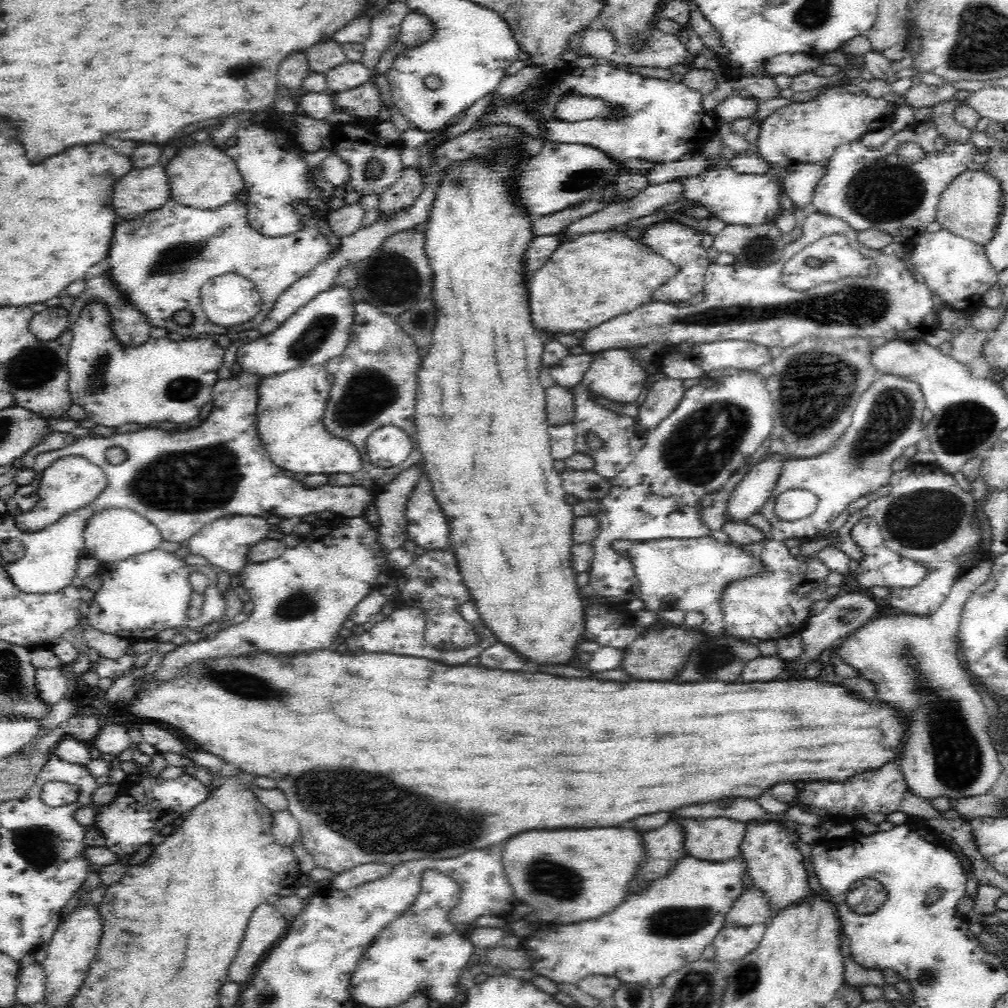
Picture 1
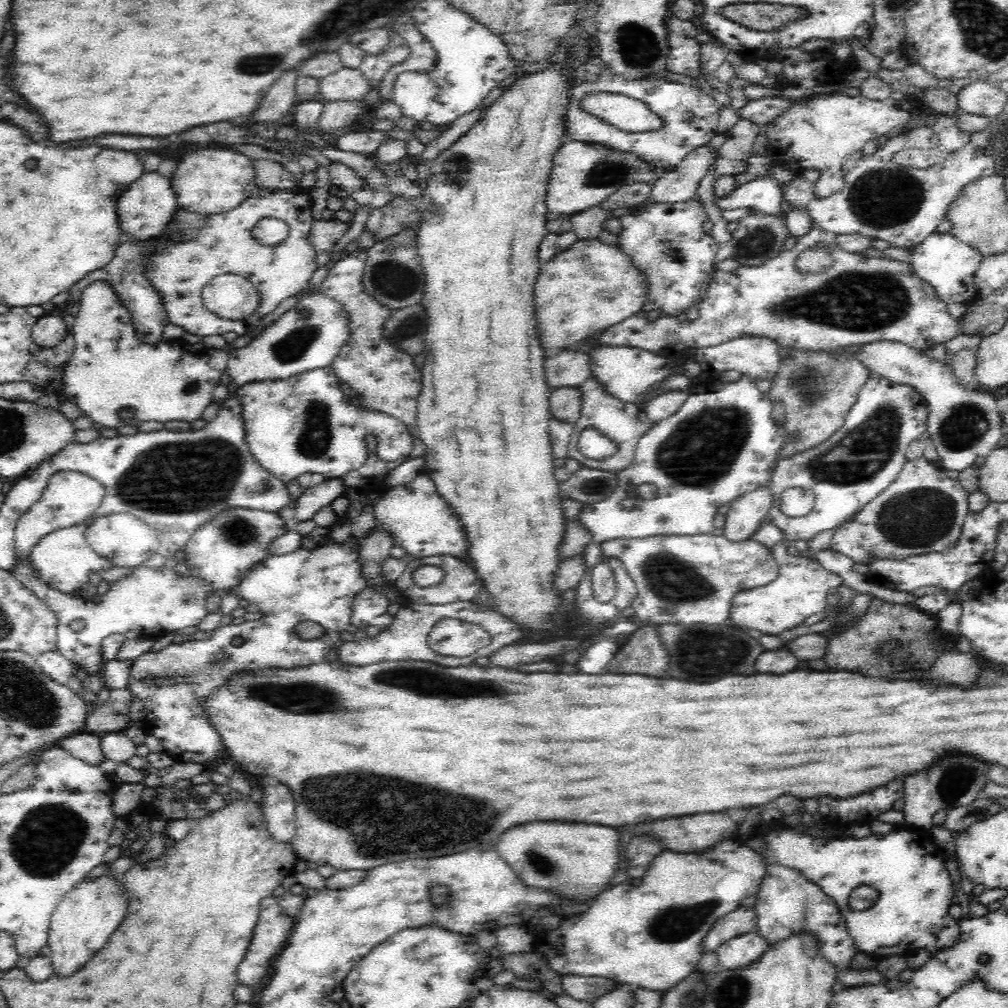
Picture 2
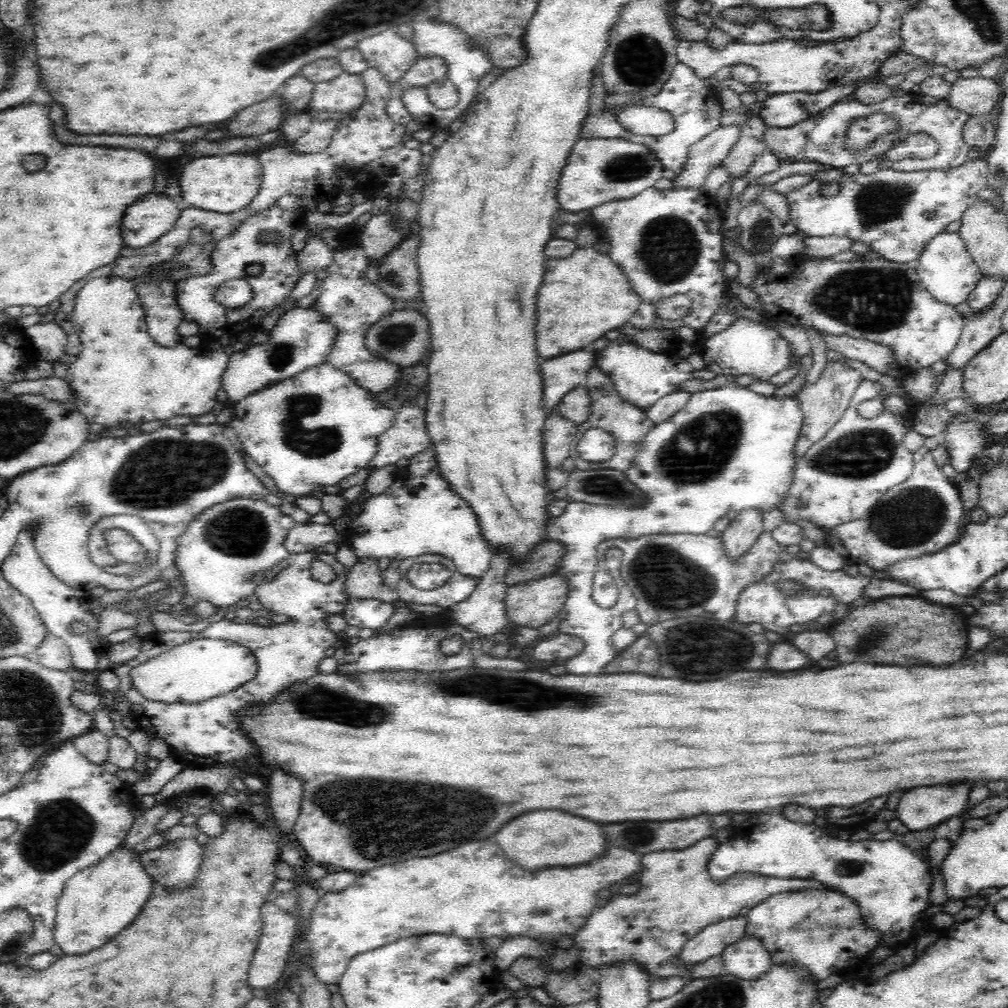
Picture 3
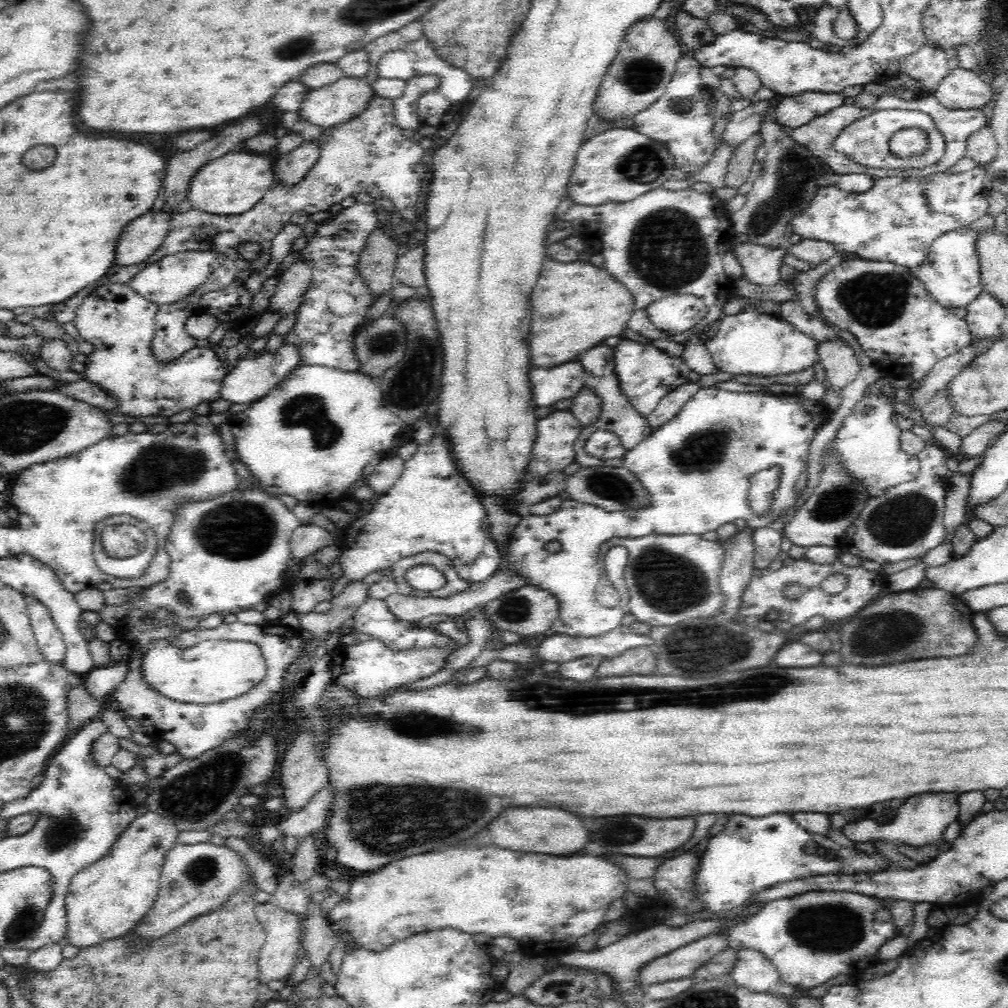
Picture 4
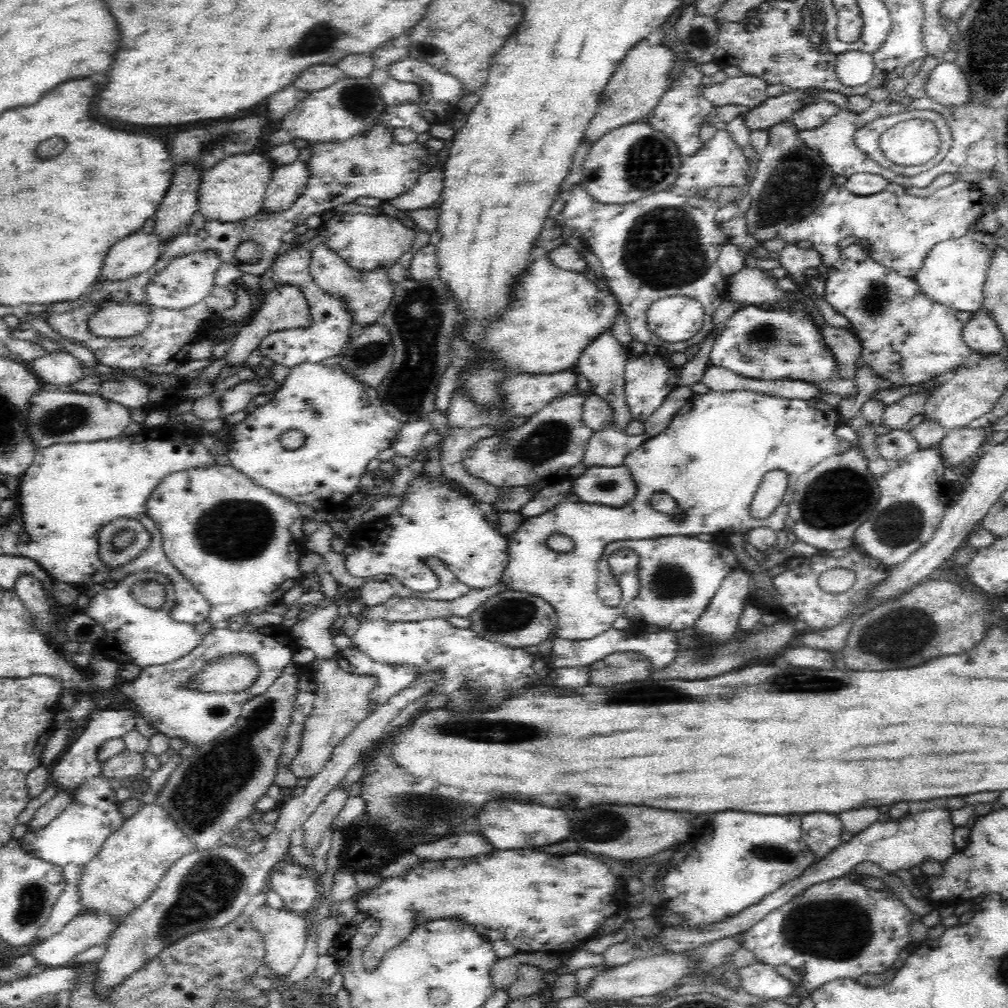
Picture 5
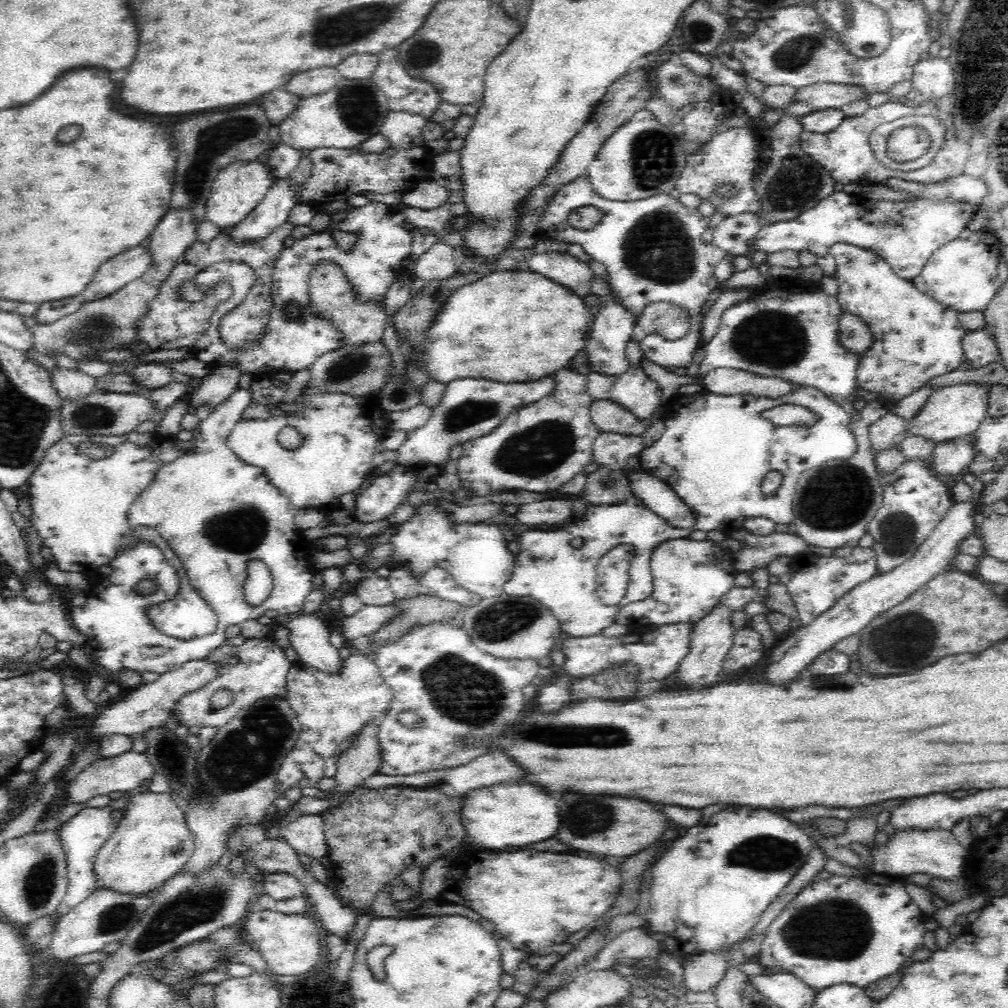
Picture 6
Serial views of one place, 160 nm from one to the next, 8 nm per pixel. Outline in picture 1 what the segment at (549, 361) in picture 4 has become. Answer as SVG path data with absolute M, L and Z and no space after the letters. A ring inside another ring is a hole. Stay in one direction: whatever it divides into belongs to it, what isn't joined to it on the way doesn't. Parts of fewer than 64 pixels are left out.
M624 230L582 234L571 241L560 243L548 262L527 278L527 296L533 325L541 334L548 330L552 330L552 334L572 334L572 330L587 331L590 327L598 326L598 322L606 322L606 318L614 318L627 313L626 310L634 310L634 306L642 306L642 302L652 301L653 292L677 272L678 267L670 259L646 245L643 238L632 238Z

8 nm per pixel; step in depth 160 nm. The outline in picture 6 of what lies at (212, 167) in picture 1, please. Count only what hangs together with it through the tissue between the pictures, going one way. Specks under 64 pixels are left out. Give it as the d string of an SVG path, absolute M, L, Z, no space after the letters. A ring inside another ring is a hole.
M264 158L231 162L220 169L215 176L210 198L205 204L204 220L210 220L222 229L240 224L242 220L248 218L262 198L265 198L266 191L272 186L275 179Z

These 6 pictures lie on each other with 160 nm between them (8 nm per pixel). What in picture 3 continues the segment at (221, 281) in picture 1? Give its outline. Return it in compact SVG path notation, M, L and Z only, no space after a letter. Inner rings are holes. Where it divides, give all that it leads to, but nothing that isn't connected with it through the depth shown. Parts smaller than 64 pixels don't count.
M229 278L221 282L211 297L223 308L245 308L252 302L254 291L250 283L243 278Z

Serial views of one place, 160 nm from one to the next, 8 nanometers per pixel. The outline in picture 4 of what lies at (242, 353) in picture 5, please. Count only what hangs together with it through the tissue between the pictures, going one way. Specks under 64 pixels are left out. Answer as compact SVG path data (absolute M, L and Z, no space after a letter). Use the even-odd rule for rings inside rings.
M314 259L294 261L278 279L275 292L269 298L267 310L278 312L281 317L296 313L305 292L311 286L313 272Z

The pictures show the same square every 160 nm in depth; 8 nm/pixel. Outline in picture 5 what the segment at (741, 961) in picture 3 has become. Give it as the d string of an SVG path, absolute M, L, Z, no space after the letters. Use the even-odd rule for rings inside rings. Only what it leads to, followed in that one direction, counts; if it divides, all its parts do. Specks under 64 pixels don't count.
M754 961L737 970L739 984L746 992L763 1000L778 1000L792 995L796 987L778 973L774 965Z

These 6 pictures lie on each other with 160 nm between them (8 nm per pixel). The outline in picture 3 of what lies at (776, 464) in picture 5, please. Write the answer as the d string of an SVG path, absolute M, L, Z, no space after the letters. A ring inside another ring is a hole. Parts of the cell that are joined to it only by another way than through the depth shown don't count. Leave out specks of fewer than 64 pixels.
M734 384L694 392L682 411L656 424L646 434L633 464L626 470L628 480L644 492L644 506L569 501L562 516L550 518L549 540L558 540L567 547L558 573L570 578L570 592L557 617L558 632L578 635L584 641L582 652L566 662L568 674L600 674L619 653L612 640L614 633L624 626L622 615L637 605L637 598L621 577L621 572L613 574L619 588L615 605L600 608L595 603L592 583L597 547L609 539L634 539L646 534L706 534L729 510L777 508L785 490L792 484L792 470L797 458L794 446L802 422L798 403L789 396L763 396ZM590 428L579 441L577 451L580 460L606 461L616 451L616 439L601 428Z

